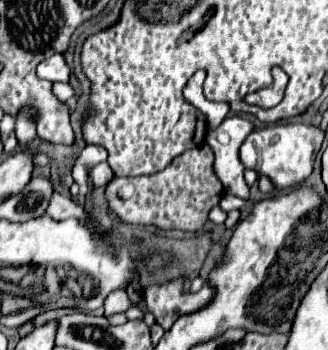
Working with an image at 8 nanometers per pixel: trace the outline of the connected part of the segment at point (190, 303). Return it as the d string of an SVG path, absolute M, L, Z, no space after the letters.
M175 279L165 285L151 285L143 293L147 311L155 315L157 323L165 331L173 325L173 321L177 321L177 317L203 309L213 296L214 291L211 288L210 291L196 294L181 293L181 279Z

